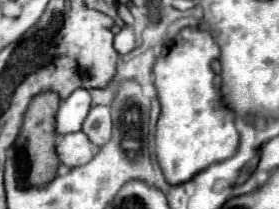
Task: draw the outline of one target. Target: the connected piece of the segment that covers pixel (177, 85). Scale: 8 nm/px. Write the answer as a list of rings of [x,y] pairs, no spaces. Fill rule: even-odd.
[[[184,27],[176,37],[174,45],[168,49],[166,57],[160,57],[154,65],[154,87],[158,91],[160,101],[160,119],[156,129],[156,157],[160,161],[160,167],[164,171],[164,177],[168,183],[178,185],[188,179],[192,179],[198,171],[206,169],[208,165],[216,161],[224,161],[232,157],[238,149],[238,129],[234,125],[236,115],[234,111],[224,103],[222,95],[214,87],[214,69],[212,63],[220,57],[220,47],[214,41],[212,33],[206,29],[196,27]]]

